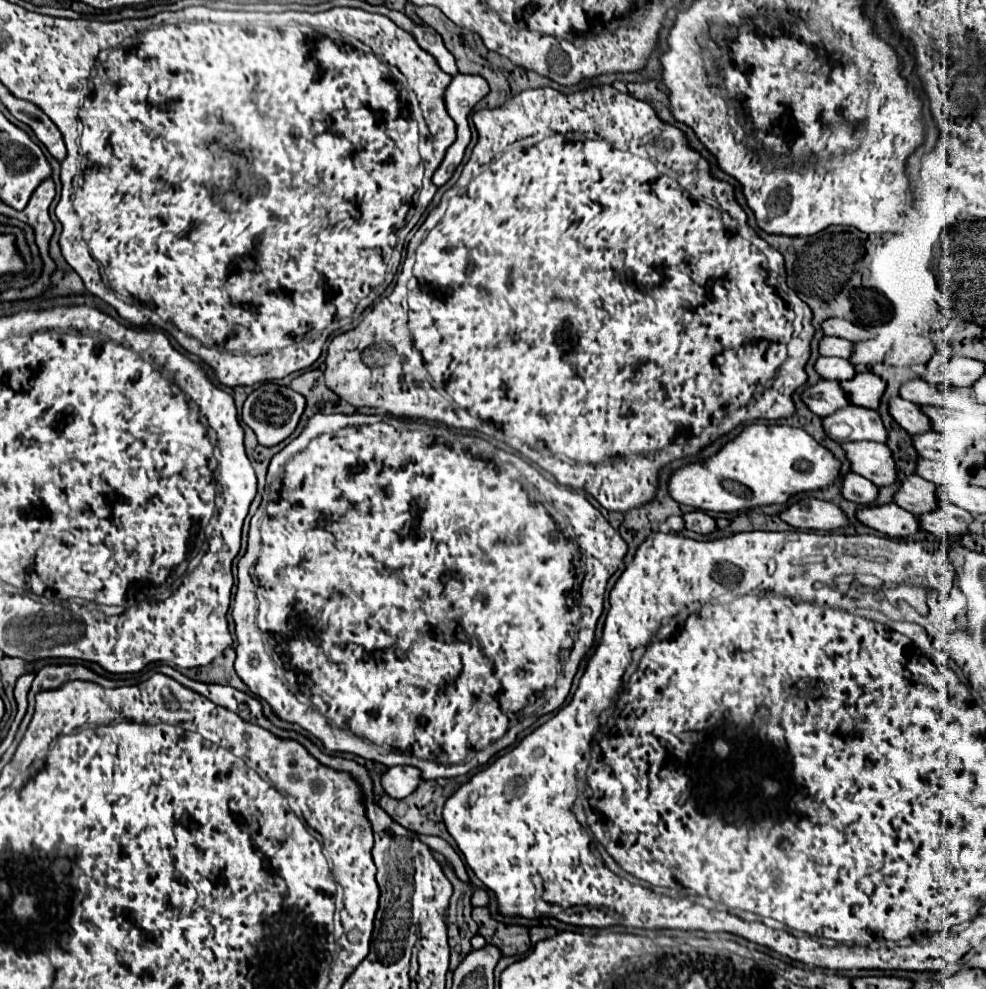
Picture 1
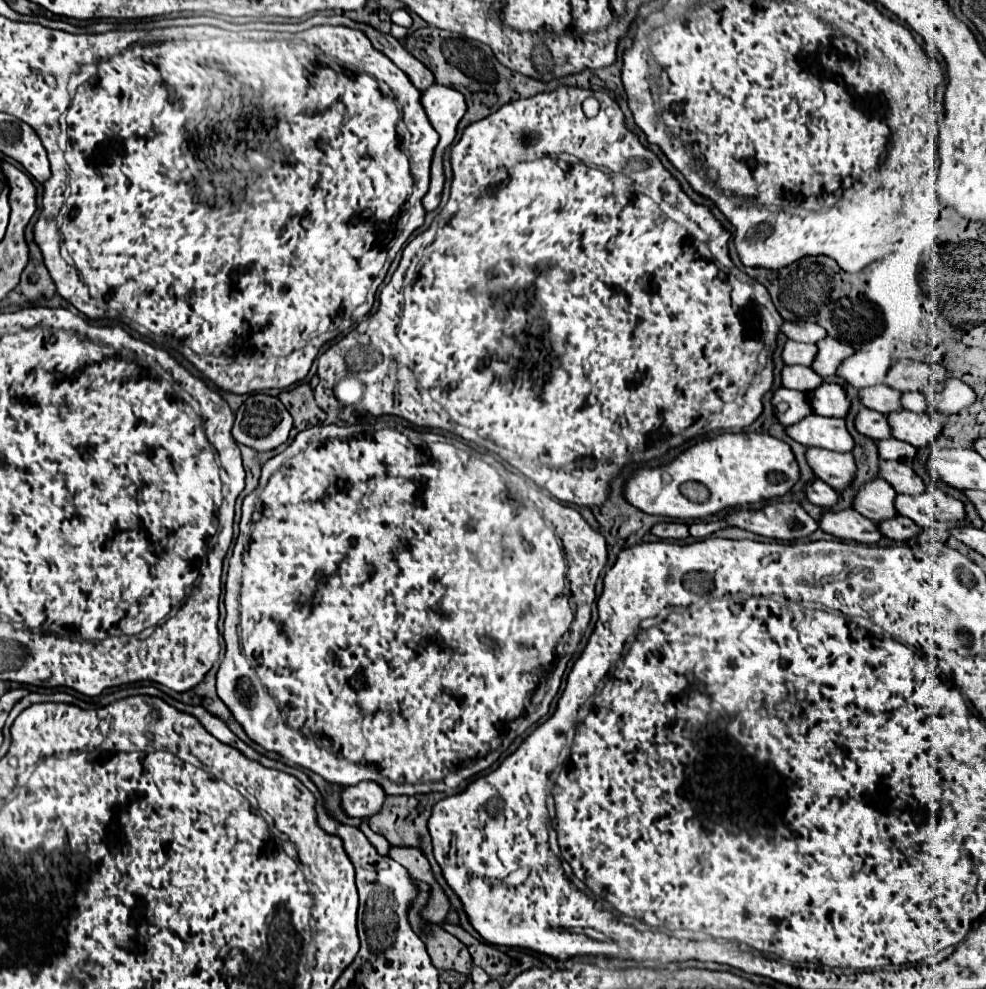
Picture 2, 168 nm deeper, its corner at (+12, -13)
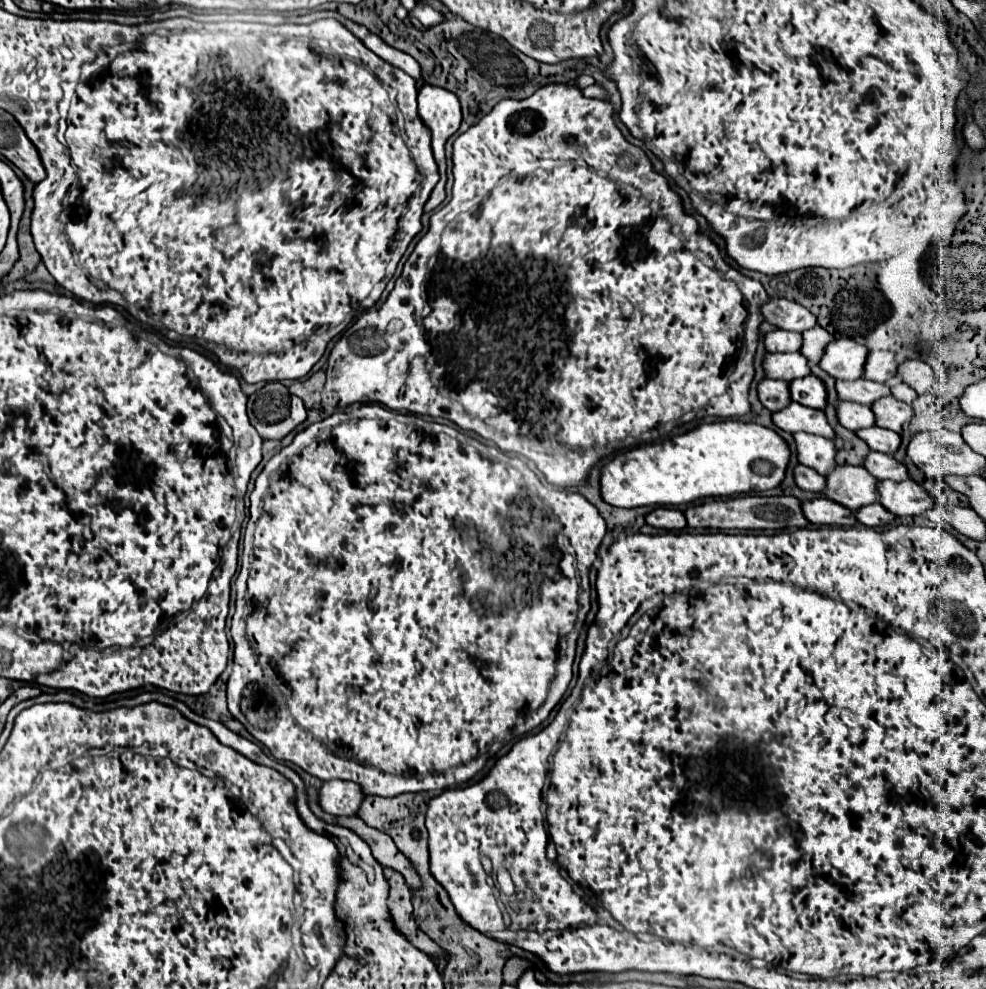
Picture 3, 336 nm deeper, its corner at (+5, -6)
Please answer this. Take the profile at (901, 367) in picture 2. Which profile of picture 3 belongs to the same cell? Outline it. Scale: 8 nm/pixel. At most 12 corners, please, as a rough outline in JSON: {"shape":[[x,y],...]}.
{"shape":[[892,351],[870,353],[864,379],[888,381],[898,377]]}

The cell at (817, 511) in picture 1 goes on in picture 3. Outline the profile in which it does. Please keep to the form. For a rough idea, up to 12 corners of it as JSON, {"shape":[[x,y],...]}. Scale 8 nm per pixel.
{"shape":[[748,495],[686,509],[690,527],[800,529],[794,495]]}

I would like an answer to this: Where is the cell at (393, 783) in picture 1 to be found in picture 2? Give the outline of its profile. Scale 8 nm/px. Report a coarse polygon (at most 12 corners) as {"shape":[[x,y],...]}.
{"shape":[[373,782],[345,788],[341,808],[349,818],[367,818],[383,804]]}

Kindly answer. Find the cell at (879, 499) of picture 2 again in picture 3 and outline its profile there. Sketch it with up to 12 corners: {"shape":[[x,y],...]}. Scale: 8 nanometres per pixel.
{"shape":[[838,465],[826,495],[854,511],[878,503],[878,479],[864,467]]}

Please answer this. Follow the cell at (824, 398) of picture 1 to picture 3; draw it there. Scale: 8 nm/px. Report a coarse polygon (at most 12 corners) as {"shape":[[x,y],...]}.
{"shape":[[764,379],[760,401],[770,411],[790,405],[788,381]]}

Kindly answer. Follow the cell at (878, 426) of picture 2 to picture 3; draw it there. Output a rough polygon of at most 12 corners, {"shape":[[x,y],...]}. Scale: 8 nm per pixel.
{"shape":[[840,401],[838,421],[860,431],[874,425],[874,411],[860,403]]}

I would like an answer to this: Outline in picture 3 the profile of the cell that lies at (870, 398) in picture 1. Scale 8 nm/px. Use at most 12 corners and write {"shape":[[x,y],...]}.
{"shape":[[792,381],[792,401],[812,409],[828,405],[824,381]]}

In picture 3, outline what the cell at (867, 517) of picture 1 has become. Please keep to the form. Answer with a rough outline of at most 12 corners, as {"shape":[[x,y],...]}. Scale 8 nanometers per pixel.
{"shape":[[826,497],[804,501],[806,519],[830,527],[858,525],[854,513]]}

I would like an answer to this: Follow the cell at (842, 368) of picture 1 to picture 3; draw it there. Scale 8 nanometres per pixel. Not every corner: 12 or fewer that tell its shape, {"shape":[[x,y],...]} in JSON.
{"shape":[[768,353],[768,379],[788,383],[812,373],[802,353]]}

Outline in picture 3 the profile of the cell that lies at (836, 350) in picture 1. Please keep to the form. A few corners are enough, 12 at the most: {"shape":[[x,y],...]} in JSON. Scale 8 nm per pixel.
{"shape":[[776,329],[764,343],[770,353],[794,353],[802,347],[802,335]]}

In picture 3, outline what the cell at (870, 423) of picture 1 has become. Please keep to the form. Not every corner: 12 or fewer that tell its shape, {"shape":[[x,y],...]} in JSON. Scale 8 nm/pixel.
{"shape":[[790,403],[772,413],[788,433],[836,437],[824,411]]}

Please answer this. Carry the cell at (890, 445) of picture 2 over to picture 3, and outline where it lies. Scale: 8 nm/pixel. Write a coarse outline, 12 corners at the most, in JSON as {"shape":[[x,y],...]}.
{"shape":[[882,427],[856,431],[872,451],[894,455],[902,443],[898,433]]}

